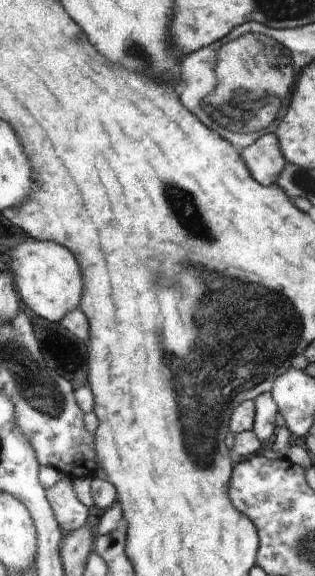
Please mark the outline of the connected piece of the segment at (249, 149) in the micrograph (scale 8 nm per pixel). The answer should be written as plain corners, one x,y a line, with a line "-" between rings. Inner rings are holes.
277,118
266,128
249,133
229,131
227,127
220,126
215,121
210,124
210,129
217,131
216,133
220,137
226,139
238,149
242,160
256,182
259,182
262,186
274,186
280,172
288,164
286,158
280,152
279,140
274,134
280,120
282,118
-
216,128
220,128
220,132
226,134
226,138

